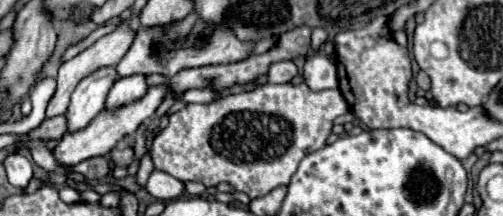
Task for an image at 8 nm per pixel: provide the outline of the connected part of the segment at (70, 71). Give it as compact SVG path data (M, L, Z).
M122 23L116 31L112 31L110 35L104 35L104 37L102 37L102 39L98 39L92 47L88 47L86 51L82 51L80 55L76 55L74 59L70 59L70 61L62 63L62 67L60 67L60 71L58 71L58 79L56 79L56 81L58 81L58 89L56 89L54 97L52 97L52 99L50 99L50 103L48 103L46 117L50 119L50 117L56 117L56 115L64 115L64 113L66 113L66 109L68 109L68 103L70 103L70 95L72 95L72 91L76 89L76 85L78 85L84 77L92 75L96 69L116 65L116 63L124 57L124 53L128 51L128 47L130 47L132 39L134 39L134 31L132 31L126 23Z

